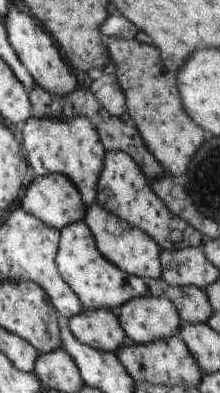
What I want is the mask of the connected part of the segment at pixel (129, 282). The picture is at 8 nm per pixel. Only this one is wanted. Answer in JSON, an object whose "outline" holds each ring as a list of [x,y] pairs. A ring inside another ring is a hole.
{"outline":[[[84,221],[72,223],[61,230],[55,261],[62,280],[80,299],[83,310],[108,309],[108,311],[117,312],[130,299],[149,295],[144,279],[128,276],[100,255],[96,249],[92,233]]]}

